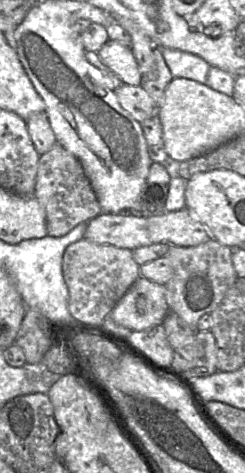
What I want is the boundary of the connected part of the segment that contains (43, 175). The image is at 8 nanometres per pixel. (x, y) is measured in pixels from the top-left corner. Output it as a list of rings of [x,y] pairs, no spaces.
[[[58,143],[39,158],[34,196],[45,210],[47,235],[52,237],[62,237],[78,224],[88,222],[102,213],[96,194],[91,187],[81,162]]]

